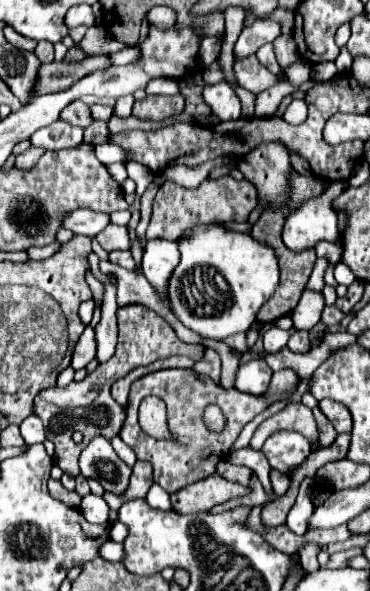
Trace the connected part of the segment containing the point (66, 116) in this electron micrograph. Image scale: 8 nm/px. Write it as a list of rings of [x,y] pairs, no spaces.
[[[80,100],[70,102],[70,104],[60,112],[60,118],[62,118],[64,122],[68,122],[68,124],[82,126],[82,128],[86,128],[86,126],[92,124],[90,108],[88,108],[84,102],[80,102]]]

